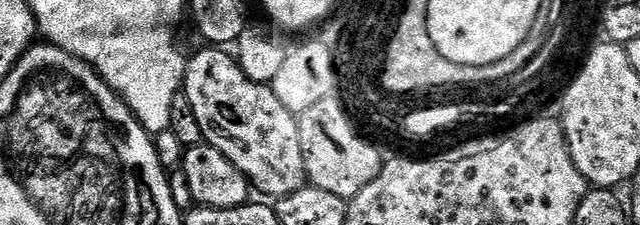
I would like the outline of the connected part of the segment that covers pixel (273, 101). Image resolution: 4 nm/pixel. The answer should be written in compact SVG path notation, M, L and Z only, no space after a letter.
M204 47L185 63L185 80L183 92L191 103L197 120L196 128L208 144L214 145L230 163L244 173L250 186L257 189L269 199L288 197L297 189L304 189L307 184L305 171L305 152L301 142L301 127L298 118L285 106L273 90L272 84L252 81L238 65L232 52L221 47Z

